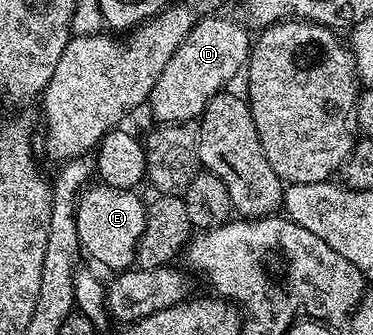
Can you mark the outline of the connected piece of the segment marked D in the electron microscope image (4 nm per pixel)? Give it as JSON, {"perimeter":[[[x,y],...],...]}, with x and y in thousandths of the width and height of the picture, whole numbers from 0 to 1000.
{"perimeter":[[[547,51],[525,66],[525,84],[496,110],[466,152],[445,212],[424,224],[408,278],[391,304],[408,322],[416,355],[434,373],[475,373],[483,361],[523,361],[558,322],[563,296],[603,263],[633,215],[657,203],[670,155],[665,99],[622,51]]]}

